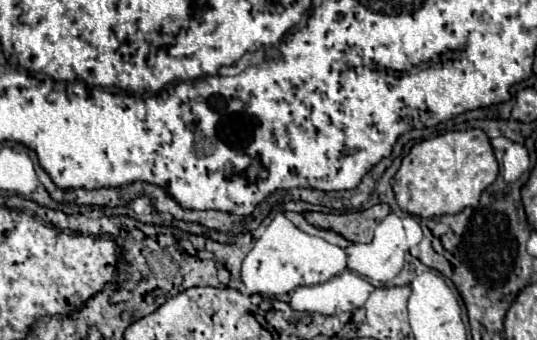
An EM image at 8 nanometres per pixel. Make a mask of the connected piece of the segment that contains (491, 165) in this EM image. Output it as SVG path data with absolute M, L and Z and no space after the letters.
M456 130L418 142L404 158L394 176L394 194L402 212L432 218L442 214L458 214L468 206L476 206L480 194L496 180L498 160L488 136L480 130Z

